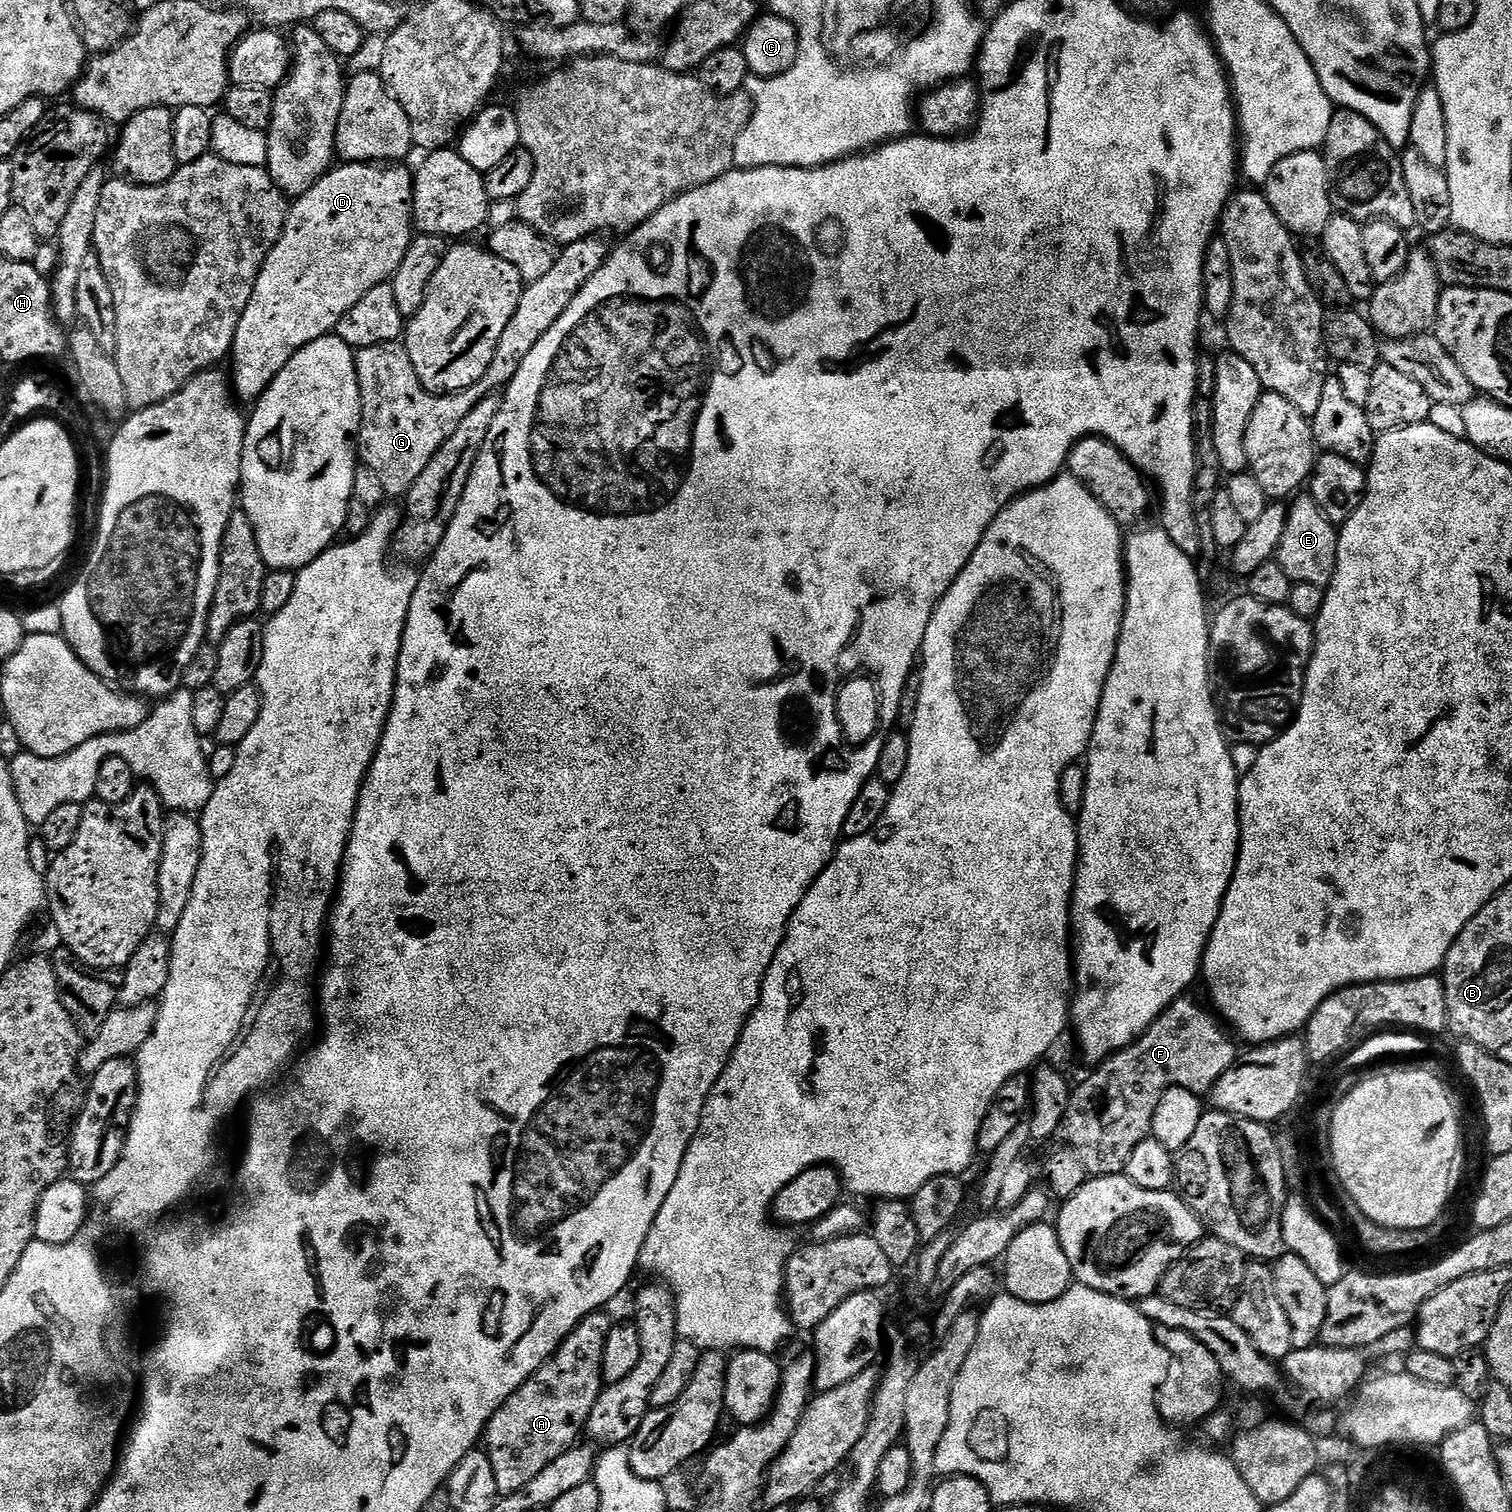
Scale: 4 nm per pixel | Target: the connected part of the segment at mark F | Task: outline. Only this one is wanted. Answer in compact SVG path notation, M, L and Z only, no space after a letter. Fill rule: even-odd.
M1188 994L1179 996L1133 1044L1126 1046L1121 1052L1116 1052L1113 1056L1108 1057L1099 1067L1092 1070L1092 1073L1080 1085L1077 1083L1073 1087L1070 1106L1066 1106L1066 1118L1062 1118L1062 1126L1060 1127L1058 1136L1059 1139L1064 1139L1061 1141L1067 1147L1076 1151L1078 1158L1082 1162L1082 1166L1086 1166L1089 1177L1119 1176L1123 1173L1126 1162L1130 1162L1130 1154L1134 1154L1134 1146L1138 1146L1138 1142L1149 1139L1153 1135L1158 1102L1166 1090L1170 1090L1171 1088L1185 1088L1197 1094L1211 1093L1213 1086L1216 1085L1216 1077L1226 1074L1226 1070L1230 1070L1230 1066L1236 1063L1238 1051L1236 1052L1237 1041L1234 1039L1233 1033L1221 1023L1215 1011L1209 1010L1207 1007L1204 1009L1202 1005L1195 1004L1190 997L1191 995Z

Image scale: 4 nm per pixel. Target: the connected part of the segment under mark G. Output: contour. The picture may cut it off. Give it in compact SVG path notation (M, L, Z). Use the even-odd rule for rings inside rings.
M587 236L578 242L563 245L557 251L556 261L554 266L550 266L549 272L538 278L538 282L525 287L518 310L514 310L514 318L506 322L506 330L502 330L502 338L498 338L498 350L494 350L494 358L490 366L486 366L486 374L482 374L482 378L478 378L478 382L466 390L447 394L425 390L418 374L414 374L414 362L410 362L410 354L403 343L366 346L356 352L358 386L362 398L358 460L363 467L378 474L385 497L407 497L414 482L418 482L418 474L430 466L430 458L434 458L446 438L450 438L450 434L462 426L462 418L466 418L466 414L470 414L470 410L474 410L482 398L493 395L497 390L507 389L522 362L526 362L526 354L538 346L538 338L542 338L542 334L546 334L546 330L550 330L550 326L562 318L582 286L586 286L589 278L598 274L608 260L610 247L604 240L607 239Z

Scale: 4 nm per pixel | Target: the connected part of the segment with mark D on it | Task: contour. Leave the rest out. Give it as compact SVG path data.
M344 162L339 166L333 167L314 187L306 190L301 196L295 197L291 201L288 217L280 235L280 241L270 250L270 254L266 258L266 262L256 279L254 294L242 314L242 322L238 322L238 334L234 334L234 342L232 343L232 351L230 353L230 361L232 360L230 384L234 389L237 401L245 402L244 400L249 400L249 402L255 402L259 400L260 396L270 386L270 382L274 382L274 378L278 378L278 374L284 369L286 362L290 362L290 358L294 358L294 354L298 354L298 350L302 350L307 344L314 342L318 338L335 333L338 322L342 317L369 290L374 290L374 286L389 283L393 274L398 270L398 266L402 266L402 258L406 258L406 250L410 246L414 235L414 225L412 222L413 169L411 167L409 169L404 168L408 166L389 166L384 162L378 164L349 164Z

